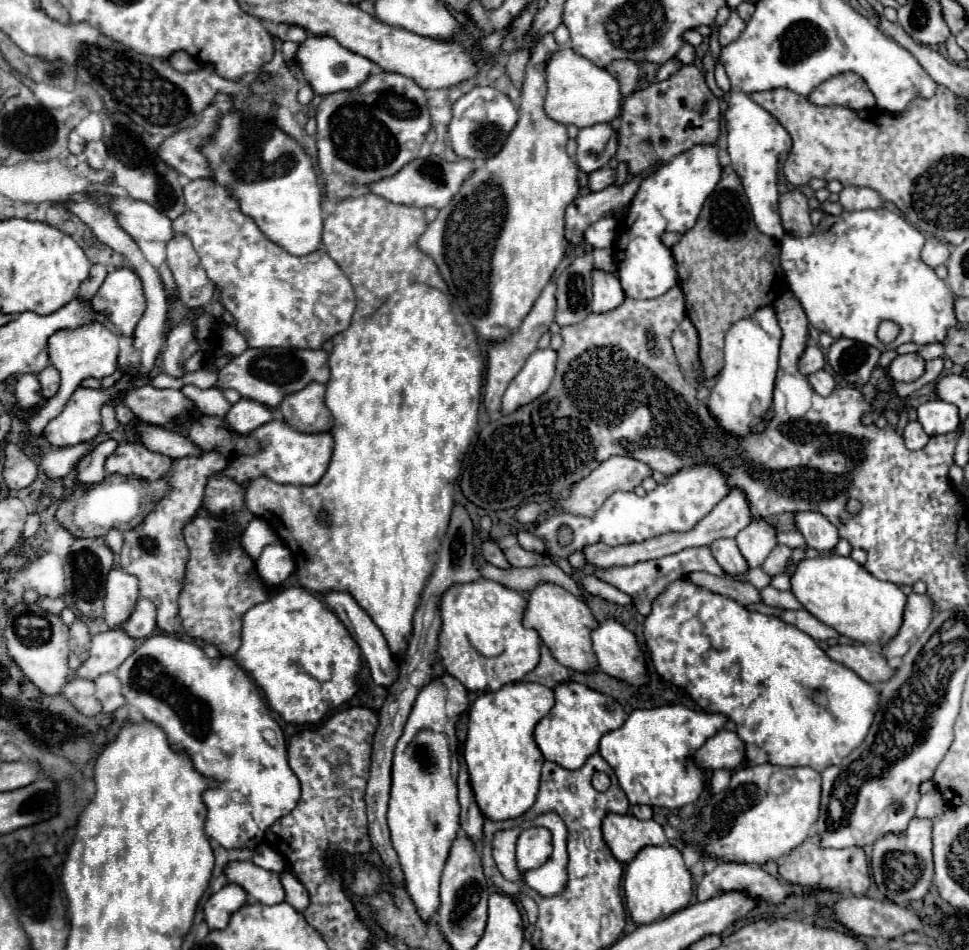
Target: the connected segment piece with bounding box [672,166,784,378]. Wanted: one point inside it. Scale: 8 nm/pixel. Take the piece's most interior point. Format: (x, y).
(727, 269)

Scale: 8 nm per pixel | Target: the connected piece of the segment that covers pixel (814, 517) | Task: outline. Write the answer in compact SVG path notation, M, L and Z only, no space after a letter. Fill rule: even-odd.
M796 512L794 526L804 536L806 546L818 552L834 550L838 542L838 530L820 512Z

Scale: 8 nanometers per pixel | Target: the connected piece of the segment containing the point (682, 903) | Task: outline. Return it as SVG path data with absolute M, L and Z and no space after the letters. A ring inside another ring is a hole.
M644 846L626 868L624 894L636 924L658 922L686 908L692 898L692 874L688 872L680 850L676 846Z

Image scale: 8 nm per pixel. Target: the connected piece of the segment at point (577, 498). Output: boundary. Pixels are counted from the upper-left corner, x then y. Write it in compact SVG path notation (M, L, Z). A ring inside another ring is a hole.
M612 456L608 458L604 464L600 464L596 470L592 470L592 474L584 480L580 480L580 484L576 484L576 488L572 488L572 492L568 492L566 496L562 496L558 500L558 504L562 506L562 510L572 512L572 514L582 514L582 516L594 516L594 512L614 494L614 492L634 492L636 486L642 484L644 478L652 476L652 468L636 458L630 456Z

